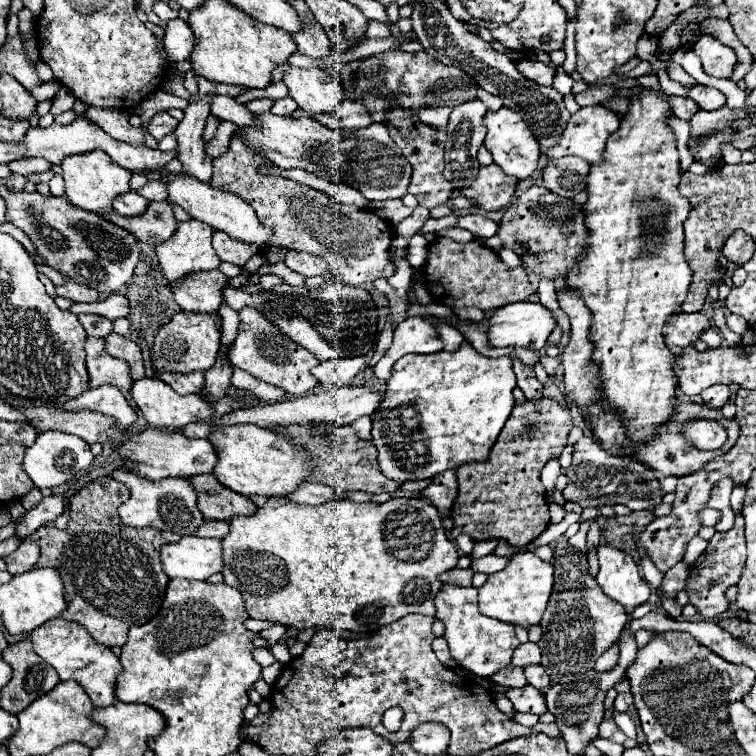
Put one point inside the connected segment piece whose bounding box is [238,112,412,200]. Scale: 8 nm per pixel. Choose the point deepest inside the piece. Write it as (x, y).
(369, 160)

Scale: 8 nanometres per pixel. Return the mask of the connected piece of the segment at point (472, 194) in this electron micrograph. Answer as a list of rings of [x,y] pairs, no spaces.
[[[490,164],[482,166],[478,172],[478,178],[472,186],[464,188],[462,194],[480,204],[484,210],[500,210],[506,208],[514,196],[516,178],[504,174],[500,166]]]

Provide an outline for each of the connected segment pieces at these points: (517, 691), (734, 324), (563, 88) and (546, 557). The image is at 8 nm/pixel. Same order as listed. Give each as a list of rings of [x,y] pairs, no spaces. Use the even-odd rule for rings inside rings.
[[[524,686],[524,688],[510,688],[506,692],[510,702],[514,704],[516,712],[532,712],[532,714],[544,714],[544,694],[536,690],[534,686]]]
[[[731,314],[726,318],[728,327],[735,333],[743,335],[744,332],[749,328],[748,323],[744,318],[736,314]]]
[[[560,66],[558,72],[556,72],[556,80],[554,80],[556,90],[558,90],[562,96],[568,96],[568,94],[572,94],[572,84],[574,84],[574,80],[572,80],[572,78],[564,72],[564,68]]]
[[[529,543],[525,547],[523,547],[523,551],[527,548],[529,552],[534,553],[535,555],[539,556],[545,562],[552,562],[554,559],[554,552],[553,549],[549,545],[536,547],[533,543]]]

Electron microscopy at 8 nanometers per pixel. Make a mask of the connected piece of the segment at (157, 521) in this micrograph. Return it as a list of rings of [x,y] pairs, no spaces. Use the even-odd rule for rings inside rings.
[[[114,472],[112,478],[124,482],[130,488],[130,498],[118,508],[118,514],[126,526],[146,528],[152,526],[156,530],[170,530],[180,536],[188,536],[196,532],[196,528],[204,522],[204,516],[196,508],[196,492],[188,480],[182,478],[166,478],[166,480],[146,480],[128,472]]]

